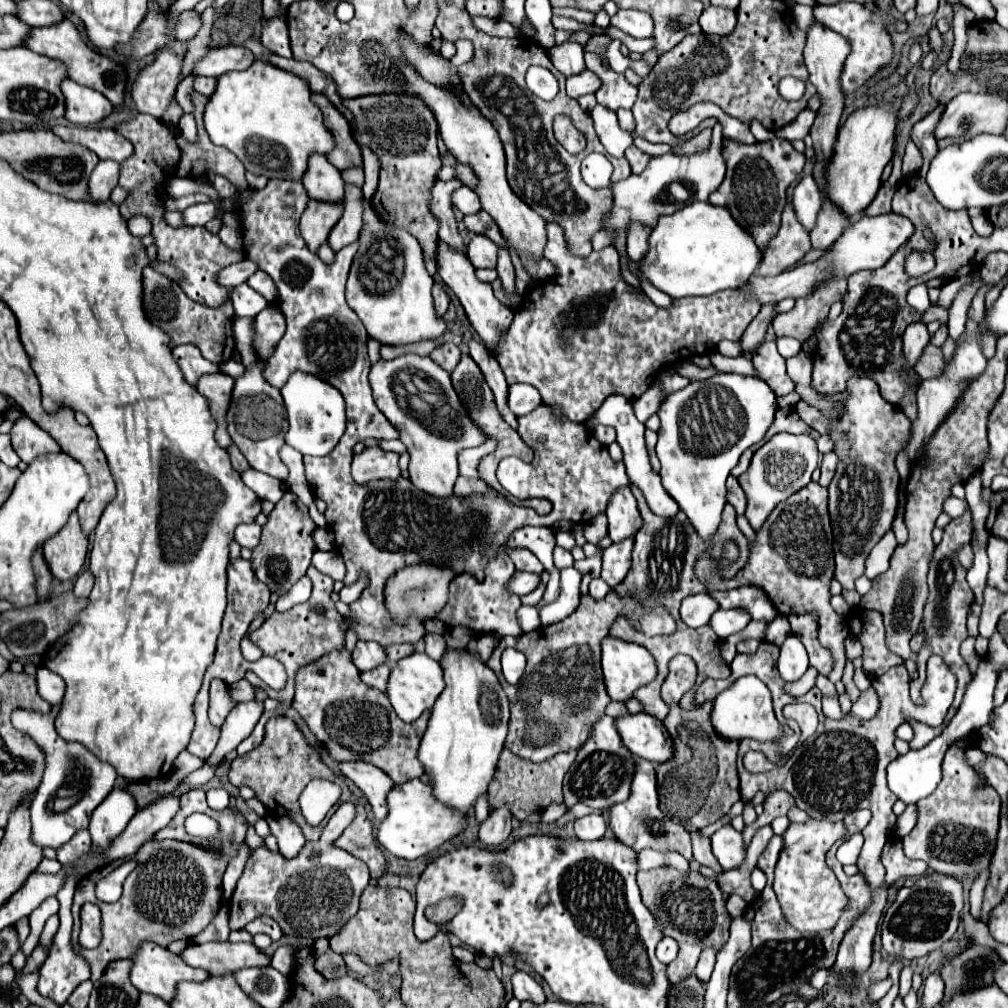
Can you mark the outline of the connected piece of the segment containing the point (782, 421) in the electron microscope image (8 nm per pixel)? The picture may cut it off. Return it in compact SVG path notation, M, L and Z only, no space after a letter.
M779 408L777 410L777 414L775 414L775 422L773 422L773 426L769 428L769 432L767 432L767 436L765 436L765 440L763 442L767 442L769 438L773 438L775 434L779 434L779 432L789 432L789 434L809 434L813 428L809 426L809 424L805 424L801 418L799 418L799 414L795 412L795 408Z

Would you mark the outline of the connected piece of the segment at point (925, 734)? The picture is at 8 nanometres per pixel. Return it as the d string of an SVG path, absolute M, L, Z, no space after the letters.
M965 510L963 516L959 518L953 518L945 528L943 528L943 540L939 542L939 546L935 548L935 554L933 554L933 560L931 560L931 570L929 570L929 600L927 600L927 606L925 606L925 616L923 616L923 630L927 634L927 642L923 644L921 652L917 654L917 670L919 676L911 682L911 700L916 705L921 705L923 700L921 697L921 688L926 680L926 665L929 660L929 656L937 654L941 656L949 670L957 676L957 692L955 692L953 703L945 717L943 726L939 728L931 728L931 726L925 726L925 724L917 724L917 722L911 722L913 730L915 730L915 738L911 740L911 750L919 750L923 746L927 746L933 738L937 738L941 734L941 730L949 724L950 720L956 714L963 694L965 694L965 686L967 686L967 678L971 678L971 672L965 664L965 660L961 658L959 654L959 646L961 642L967 638L967 628L965 628L965 622L967 622L967 612L969 612L969 606L973 602L973 592L965 580L965 568L961 566L959 558L957 558L957 552L959 548L963 548L967 542L971 542L971 510Z

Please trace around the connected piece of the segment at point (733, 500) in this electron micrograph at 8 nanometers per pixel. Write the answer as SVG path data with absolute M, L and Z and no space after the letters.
M733 476L727 478L727 502L735 508L737 514L745 512L745 492L739 486L737 478L733 478Z

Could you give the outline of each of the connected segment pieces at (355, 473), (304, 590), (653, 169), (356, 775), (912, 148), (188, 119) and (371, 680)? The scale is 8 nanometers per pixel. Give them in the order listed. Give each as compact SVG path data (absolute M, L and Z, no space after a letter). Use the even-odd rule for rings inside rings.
M367 446L361 454L355 454L351 476L357 484L367 484L379 478L397 480L401 476L397 460L399 454L395 452L385 452L379 446Z
M303 576L297 584L293 584L293 588L291 588L285 596L281 596L281 598L277 600L275 610L277 610L277 612L287 612L287 610L293 608L295 604L307 602L309 596L311 596L311 580L309 580L307 576Z
M715 124L715 126L713 126L713 140L711 140L711 148L709 148L709 150L697 154L671 154L671 152L667 152L667 154L663 154L663 156L651 156L647 168L645 168L641 174L631 174L629 178L625 178L625 180L615 182L615 184L609 186L609 188L613 188L613 208L611 208L611 212L605 216L603 228L613 234L611 246L613 246L619 254L627 254L627 252L625 252L625 240L627 240L627 230L625 230L625 228L629 226L629 222L641 222L643 226L653 228L653 226L657 224L659 216L663 216L663 214L673 214L675 210L683 208L683 206L685 206L687 202L691 202L691 200L707 200L709 194L719 188L721 178L725 176L725 160L723 160L723 156L721 156L721 138L723 138L723 134L721 134L721 124ZM671 182L681 182L681 184L685 184L685 188L691 192L691 196L689 196L687 202L675 202L675 204L671 204L671 202L667 200L667 188L669 188Z
M349 762L349 764L339 764L339 772L353 780L361 792L367 796L373 814L377 820L383 820L389 812L387 806L387 794L395 786L395 782L379 768L367 764L367 762Z
M907 142L905 146L905 154L903 154L903 174L913 174L921 168L923 164L923 156L919 152L919 148L913 142Z
M183 114L181 120L179 120L179 132L183 132L181 136L191 142L191 144L197 144L197 124L195 124L195 118L191 114Z
M381 666L381 668L369 670L369 672L361 672L361 680L363 680L367 686L385 692L387 680L389 680L389 666Z

